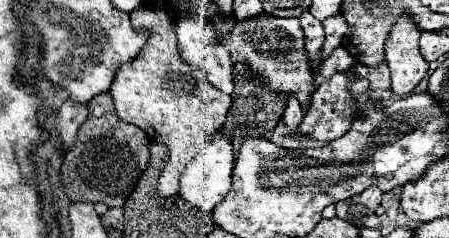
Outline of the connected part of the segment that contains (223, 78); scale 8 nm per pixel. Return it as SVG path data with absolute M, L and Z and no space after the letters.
M178 19L178 51L180 59L198 71L204 71L208 81L222 93L232 95L232 61L230 53L218 43L212 25L204 19Z

